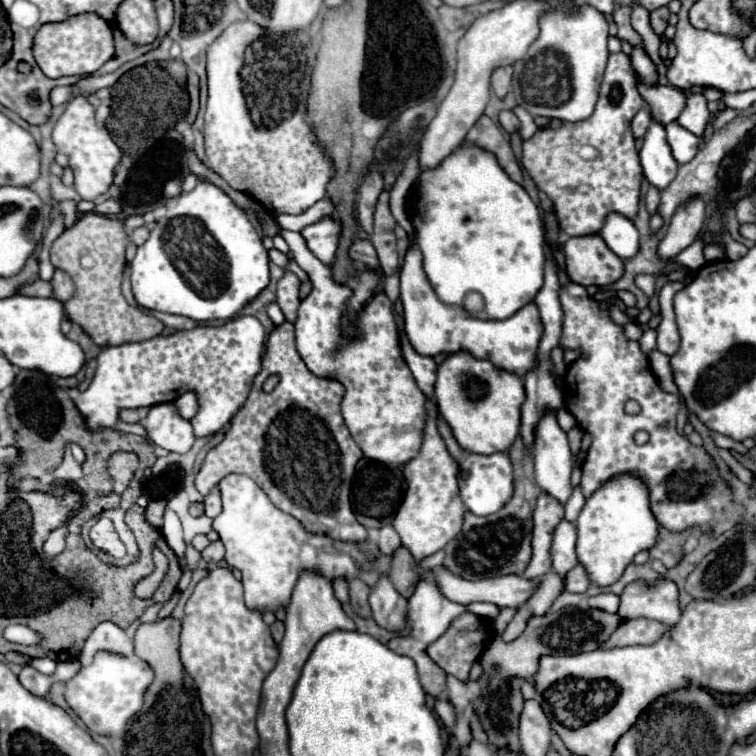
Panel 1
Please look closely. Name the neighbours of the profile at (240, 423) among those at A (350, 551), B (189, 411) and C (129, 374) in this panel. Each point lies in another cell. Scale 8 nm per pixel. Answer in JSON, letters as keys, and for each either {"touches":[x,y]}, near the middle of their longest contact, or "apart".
{"A":{"touches":[285,511]},"B":"apart","C":{"touches":[244,403]}}

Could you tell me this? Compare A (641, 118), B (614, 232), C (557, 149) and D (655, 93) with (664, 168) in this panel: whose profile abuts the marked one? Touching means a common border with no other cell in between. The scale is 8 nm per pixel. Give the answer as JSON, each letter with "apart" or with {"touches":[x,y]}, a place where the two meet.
{"A":{"touches":[648,128]},"B":"apart","C":{"touches":[640,164]},"D":{"touches":[659,123]}}

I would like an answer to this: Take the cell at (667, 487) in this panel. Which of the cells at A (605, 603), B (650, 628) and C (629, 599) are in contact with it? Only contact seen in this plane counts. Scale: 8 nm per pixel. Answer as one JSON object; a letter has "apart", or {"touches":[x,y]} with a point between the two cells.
{"A":"apart","B":"apart","C":"apart"}

